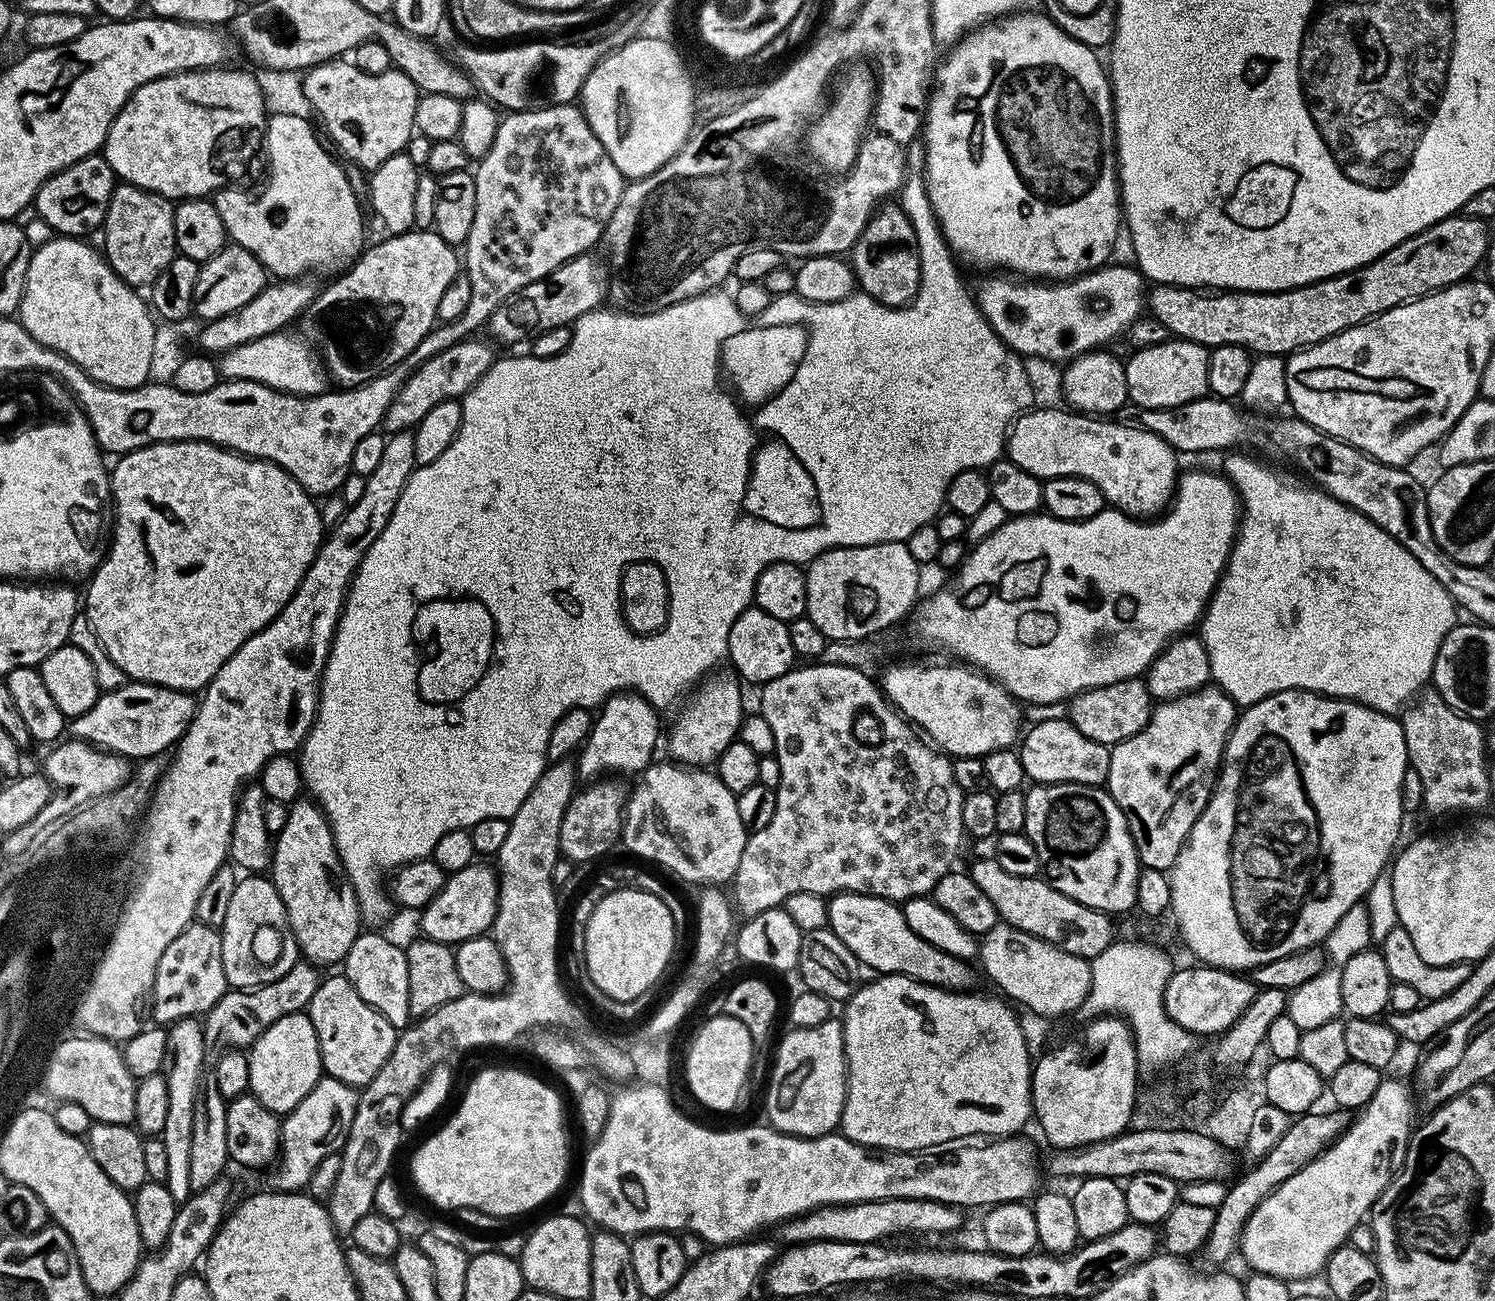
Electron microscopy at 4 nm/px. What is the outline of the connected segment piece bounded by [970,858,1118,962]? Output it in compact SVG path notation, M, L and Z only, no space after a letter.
M995 858L974 861L970 874L974 882L978 882L978 887L989 896L990 902L994 902L994 910L998 910L1003 923L1026 930L1026 934L1034 934L1056 944L1083 960L1091 962L1117 939L1113 917L1109 913L1082 906L1082 902L1074 902L1074 898L1066 898L1066 894L1059 892L1047 879L1006 874Z

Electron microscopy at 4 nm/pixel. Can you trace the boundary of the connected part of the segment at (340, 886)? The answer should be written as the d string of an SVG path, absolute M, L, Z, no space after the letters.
M297 798L288 805L286 826L274 836L270 879L286 906L299 955L317 966L343 962L362 931L360 903L344 875L328 817L315 800Z

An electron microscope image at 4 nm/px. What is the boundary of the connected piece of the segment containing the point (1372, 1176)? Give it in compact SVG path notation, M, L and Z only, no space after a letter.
M1381 1079L1374 1098L1370 1098L1365 1108L1359 1109L1357 1116L1360 1117L1357 1120L1355 1117L1349 1123L1347 1130L1332 1143L1332 1147L1327 1148L1317 1160L1298 1170L1298 1174L1286 1178L1282 1186L1273 1190L1256 1207L1246 1222L1238 1245L1239 1255L1244 1255L1253 1273L1270 1274L1289 1282L1304 1280L1307 1276L1319 1277L1323 1273L1330 1254L1345 1247L1351 1231L1371 1213L1373 1204L1388 1187L1394 1175L1392 1164L1401 1163L1399 1160L1408 1148L1408 1136L1410 1140L1414 1132L1412 1106L1414 1108L1414 1092L1409 1085L1407 1088L1400 1080Z

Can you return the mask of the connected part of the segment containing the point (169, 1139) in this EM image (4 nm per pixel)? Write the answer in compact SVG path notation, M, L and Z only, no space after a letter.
M196 1018L177 1020L167 1029L167 1034L164 1081L170 1103L166 1109L166 1126L162 1133L168 1163L166 1183L170 1194L174 1194L178 1202L183 1202L193 1193L190 1186L190 1138L194 1134L194 1110L202 1087L200 1075L204 1072L204 1025Z

